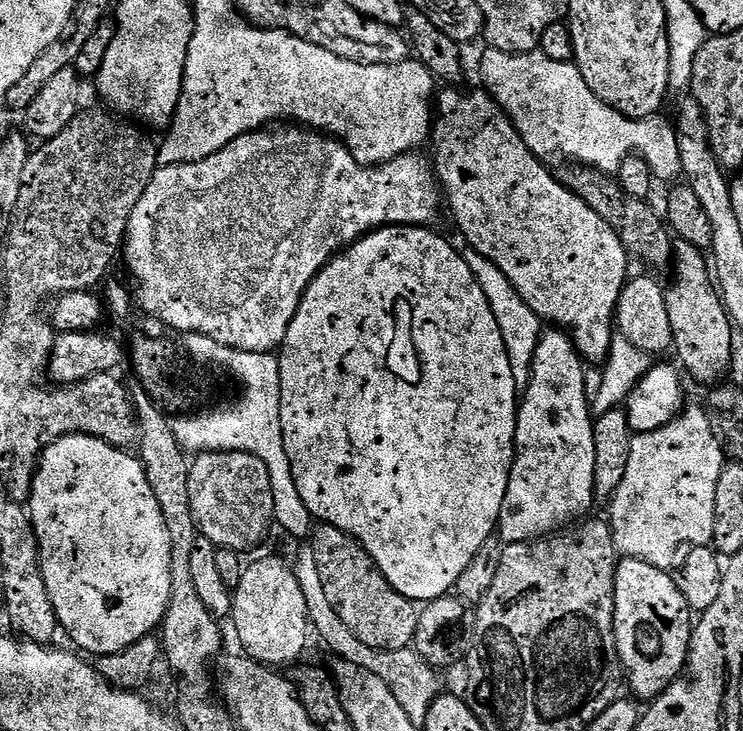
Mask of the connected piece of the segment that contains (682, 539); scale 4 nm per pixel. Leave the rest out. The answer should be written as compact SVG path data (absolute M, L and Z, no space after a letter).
M677 418L668 424L660 424L647 432L633 435L628 463L630 476L622 480L622 486L618 486L610 501L610 523L617 549L625 557L644 560L655 568L665 570L671 569L672 548L680 548L683 544L708 546L717 539L715 494L726 465L726 453L720 447L720 440L707 418L684 419Z

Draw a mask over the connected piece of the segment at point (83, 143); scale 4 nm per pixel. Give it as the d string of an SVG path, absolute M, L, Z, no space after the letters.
M100 108L93 112L77 112L57 136L43 141L25 164L24 189L10 220L12 233L8 236L8 253L4 256L8 267L8 292L12 295L7 305L16 308L15 318L24 328L28 328L24 316L34 315L40 306L36 304L43 300L51 301L64 293L96 288L95 284L107 274L112 259L121 251L130 214L134 214L134 206L138 206L142 194L146 194L146 186L150 186L150 178L156 173L155 142L143 136L135 123Z

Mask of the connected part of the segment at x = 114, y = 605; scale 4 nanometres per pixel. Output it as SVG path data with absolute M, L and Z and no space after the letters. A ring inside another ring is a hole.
M89 434L64 435L55 439L51 445L43 449L38 460L38 467L32 477L32 495L30 505L30 519L32 528L36 532L36 540L40 543L40 569L46 582L46 590L50 602L56 611L59 627L72 635L77 649L85 653L96 652L97 657L121 652L134 643L138 643L144 636L151 636L164 623L164 616L168 612L168 603L172 601L172 573L174 561L172 558L171 535L168 532L166 518L160 509L158 498L147 480L144 465L135 455L127 456L123 447L109 443L97 436Z

